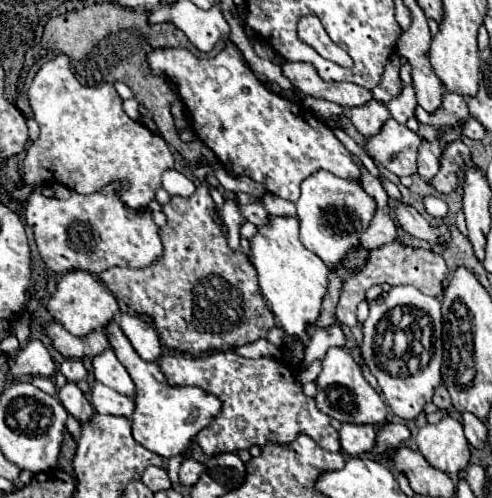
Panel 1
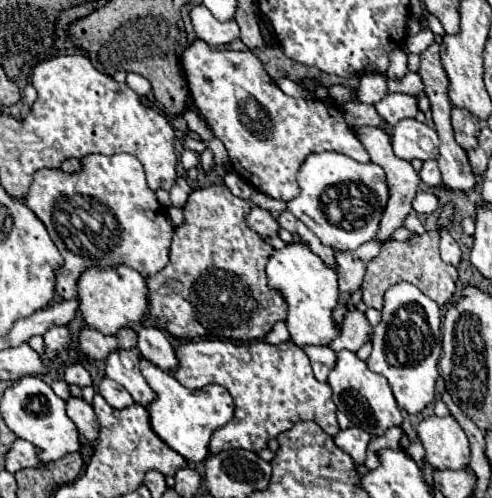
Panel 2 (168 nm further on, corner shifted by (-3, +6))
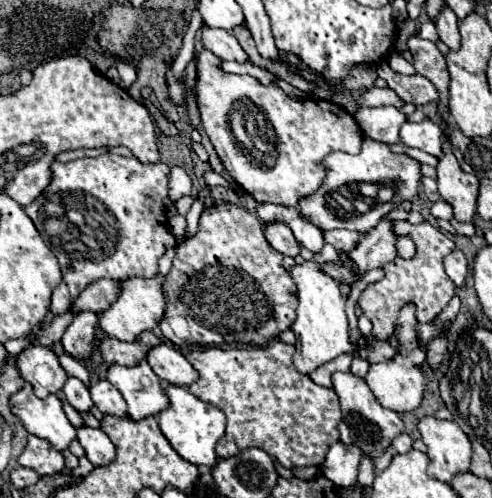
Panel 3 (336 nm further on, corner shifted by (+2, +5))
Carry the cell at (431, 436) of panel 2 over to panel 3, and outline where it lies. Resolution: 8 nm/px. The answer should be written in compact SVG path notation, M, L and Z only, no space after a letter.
M428 416L420 420L418 430L428 446L428 456L432 460L428 474L432 474L432 478L450 482L456 474L470 470L472 444L456 422Z

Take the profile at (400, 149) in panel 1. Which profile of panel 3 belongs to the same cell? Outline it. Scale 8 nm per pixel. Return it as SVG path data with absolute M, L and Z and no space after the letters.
M424 118L422 122L406 120L406 124L400 130L400 140L408 148L420 148L420 150L440 158L442 156L442 146L446 142L446 134L444 134L440 124L436 124L428 118Z

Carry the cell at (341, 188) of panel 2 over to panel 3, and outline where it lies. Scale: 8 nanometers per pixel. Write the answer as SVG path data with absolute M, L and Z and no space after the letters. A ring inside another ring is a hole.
M364 138L362 150L358 154L346 154L346 152L332 152L324 164L328 166L328 176L324 178L322 186L316 190L316 194L300 200L300 210L304 210L304 216L318 226L320 230L334 230L334 228L346 228L346 230L360 230L370 232L392 208L400 206L402 202L412 202L418 198L420 190L420 162L406 156L396 154L388 144L372 142L372 138ZM360 184L378 184L380 196L368 198L360 192Z

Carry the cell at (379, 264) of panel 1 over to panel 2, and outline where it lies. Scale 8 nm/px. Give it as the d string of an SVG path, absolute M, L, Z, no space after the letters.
M437 231L413 235L407 241L389 241L381 247L379 253L381 255L377 255L367 265L367 273L365 273L365 279L361 285L363 301L367 307L381 311L385 289L397 281L409 281L409 283L417 285L425 295L429 295L433 301L437 301L439 307L447 305L453 299L453 293L457 289L457 269L441 259L441 255L439 255L439 233Z

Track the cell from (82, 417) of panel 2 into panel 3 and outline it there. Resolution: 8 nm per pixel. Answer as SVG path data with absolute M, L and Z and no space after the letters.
M78 428L78 442L82 444L86 458L94 464L94 466L106 466L116 458L116 450L112 440L96 428Z

